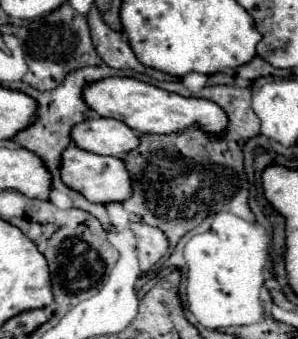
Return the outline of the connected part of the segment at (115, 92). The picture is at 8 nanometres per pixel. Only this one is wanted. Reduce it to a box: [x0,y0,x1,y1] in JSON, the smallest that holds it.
[84,77,228,133]

